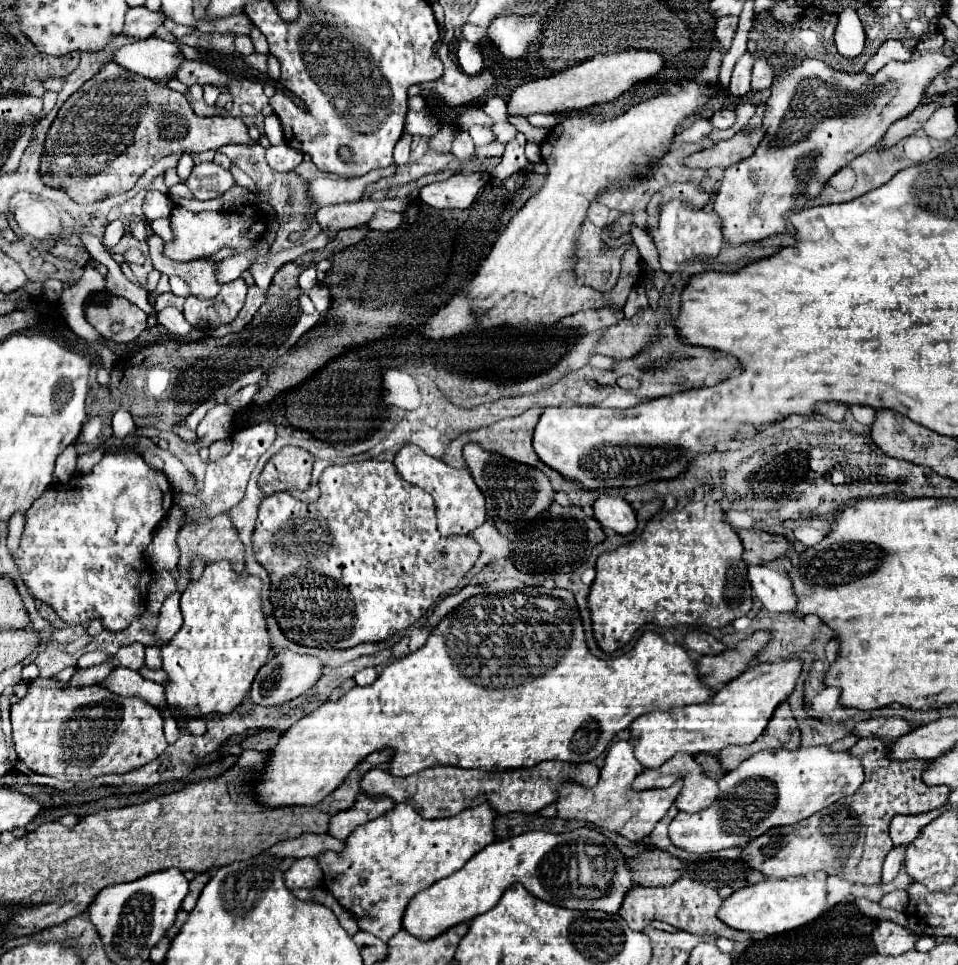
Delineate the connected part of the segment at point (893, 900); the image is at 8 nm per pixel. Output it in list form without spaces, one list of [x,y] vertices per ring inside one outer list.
[[[891,891],[879,901],[879,905],[887,907],[887,909],[903,911],[907,907],[907,891]]]

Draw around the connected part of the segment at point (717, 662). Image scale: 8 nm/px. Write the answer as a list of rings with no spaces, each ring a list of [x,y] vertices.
[[[755,631],[747,639],[739,641],[733,649],[727,649],[719,655],[697,657],[703,683],[719,689],[723,683],[739,677],[745,669],[749,669],[755,655],[767,645],[767,639],[771,639],[771,631]]]

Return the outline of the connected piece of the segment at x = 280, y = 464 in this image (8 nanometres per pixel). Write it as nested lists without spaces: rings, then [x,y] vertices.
[[[285,445],[273,455],[259,477],[259,487],[265,495],[275,491],[289,491],[291,487],[305,491],[311,483],[313,455],[301,447]]]

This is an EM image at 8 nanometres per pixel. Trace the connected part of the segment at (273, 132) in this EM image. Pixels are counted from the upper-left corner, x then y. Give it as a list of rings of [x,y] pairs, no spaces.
[[[270,115],[264,120],[264,132],[271,145],[278,145],[284,142],[284,132],[279,118],[276,115]]]

